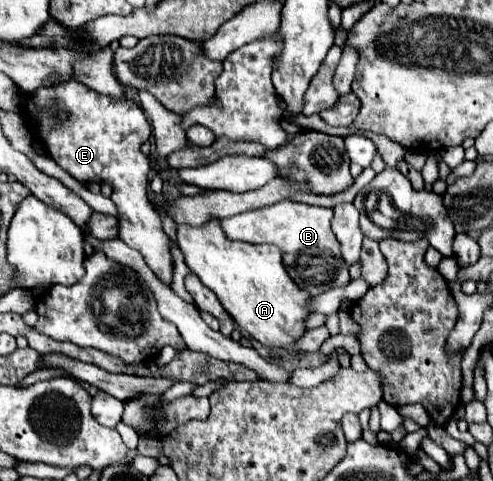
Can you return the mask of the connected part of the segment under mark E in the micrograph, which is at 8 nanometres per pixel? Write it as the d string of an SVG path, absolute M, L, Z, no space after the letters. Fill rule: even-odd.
M71 80L67 86L37 88L27 100L29 126L37 140L63 170L79 182L99 182L113 188L111 200L119 212L121 232L119 238L131 248L137 248L149 268L167 284L173 276L173 258L169 252L169 236L161 228L161 220L147 198L149 158L141 154L141 144L151 136L151 124L143 110L129 98L103 96L85 84ZM61 106L69 116L59 120L57 108Z

